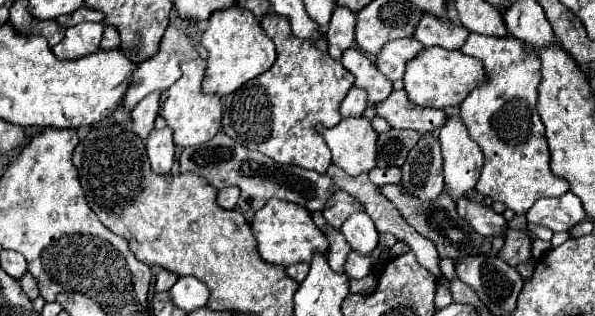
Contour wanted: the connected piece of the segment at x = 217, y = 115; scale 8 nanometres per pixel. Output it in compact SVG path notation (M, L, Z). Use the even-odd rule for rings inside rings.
M204 59L182 63L180 69L182 69L182 77L166 91L166 99L162 103L160 115L166 119L168 127L174 129L174 143L180 147L192 147L210 141L218 133L222 125L222 103L218 95L202 93L202 79L206 69Z

